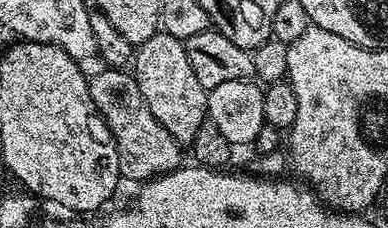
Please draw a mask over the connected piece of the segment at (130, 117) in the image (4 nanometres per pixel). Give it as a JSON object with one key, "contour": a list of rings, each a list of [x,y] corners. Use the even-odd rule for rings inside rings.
{"contour":[[[102,68],[95,78],[93,75],[89,79],[89,83],[92,104],[96,104],[98,115],[106,122],[106,127],[114,137],[118,149],[118,172],[125,181],[127,178],[128,181],[134,182],[133,184],[141,184],[150,181],[151,178],[159,178],[169,170],[177,170],[183,165],[183,147],[174,139],[172,132],[168,132],[168,128],[164,128],[164,124],[160,124],[160,120],[156,120],[156,116],[148,112],[148,104],[144,104],[144,96],[140,96],[140,88],[136,84],[133,73],[122,68]]]}

